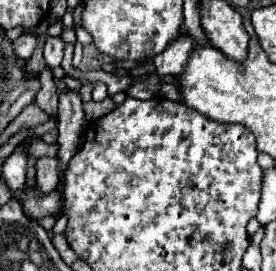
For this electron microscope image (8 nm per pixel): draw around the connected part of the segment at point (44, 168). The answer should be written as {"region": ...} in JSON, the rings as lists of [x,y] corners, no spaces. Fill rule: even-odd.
{"region":[[[40,158],[36,162],[36,192],[48,194],[58,186],[58,160],[56,158]]]}

